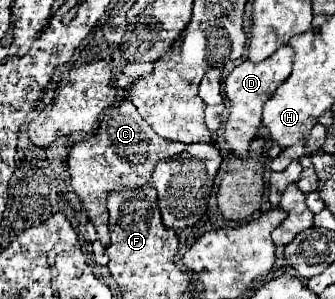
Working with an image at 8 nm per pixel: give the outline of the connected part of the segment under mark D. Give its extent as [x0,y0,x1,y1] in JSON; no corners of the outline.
[224,47,292,157]

